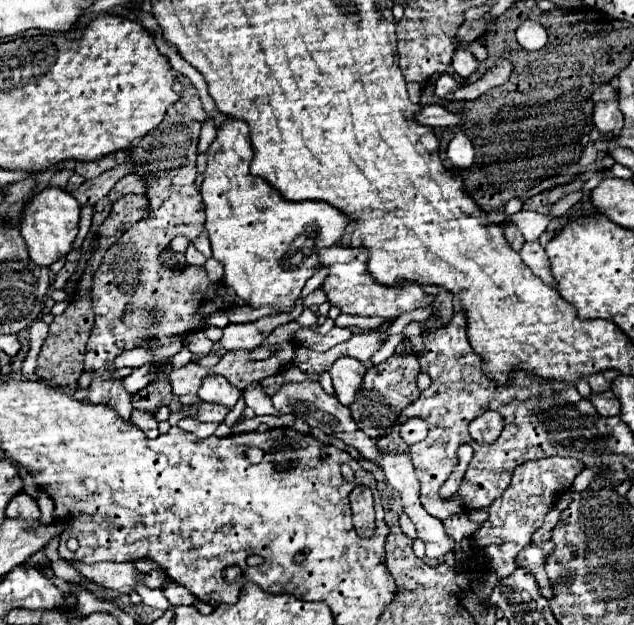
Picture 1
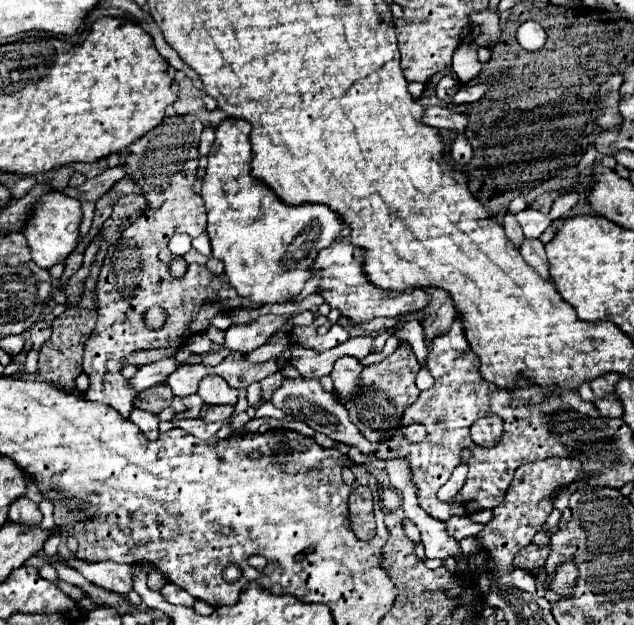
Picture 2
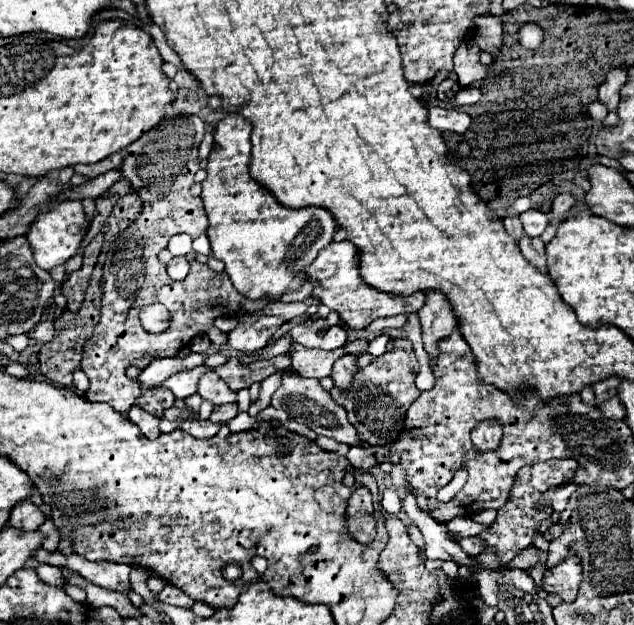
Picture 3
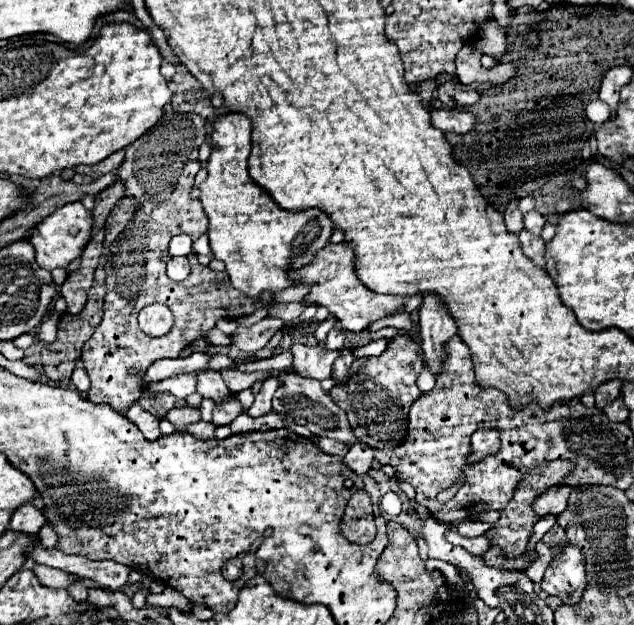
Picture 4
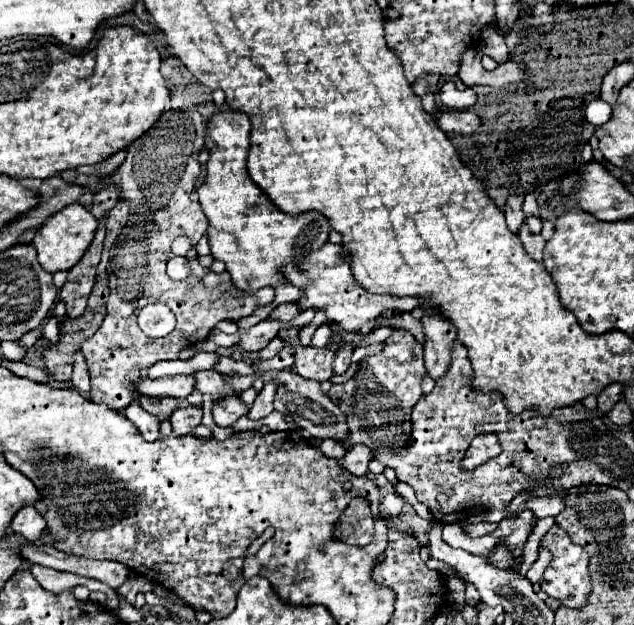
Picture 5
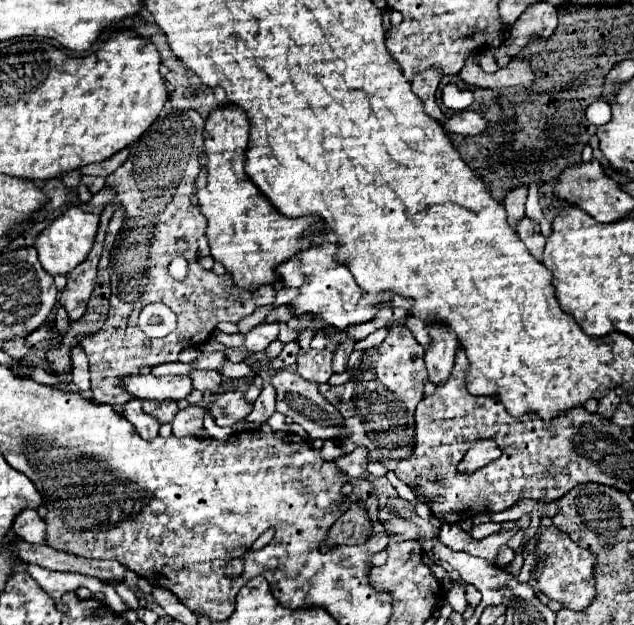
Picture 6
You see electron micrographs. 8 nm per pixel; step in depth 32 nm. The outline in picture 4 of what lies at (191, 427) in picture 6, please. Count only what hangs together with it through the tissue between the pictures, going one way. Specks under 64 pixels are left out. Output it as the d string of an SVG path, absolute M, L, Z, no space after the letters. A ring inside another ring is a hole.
M180 408L166 416L174 424L174 432L186 432L186 428L194 422L200 422L200 410L196 408Z

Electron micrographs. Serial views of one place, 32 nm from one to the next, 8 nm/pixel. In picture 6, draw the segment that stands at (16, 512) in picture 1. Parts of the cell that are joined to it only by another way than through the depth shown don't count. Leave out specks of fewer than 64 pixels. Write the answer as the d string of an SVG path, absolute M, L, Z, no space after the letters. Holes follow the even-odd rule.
M24 510L16 518L12 532L18 538L22 538L24 542L30 542L30 544L44 544L44 540L46 540L46 524L38 516L36 510Z

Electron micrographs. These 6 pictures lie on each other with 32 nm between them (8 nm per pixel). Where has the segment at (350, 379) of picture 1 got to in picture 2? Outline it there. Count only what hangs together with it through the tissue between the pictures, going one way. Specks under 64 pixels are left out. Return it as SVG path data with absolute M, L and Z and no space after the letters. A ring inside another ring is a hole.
M342 356L340 360L334 362L334 370L330 372L330 376L342 400L348 400L348 396L352 396L352 388L356 388L356 380L362 370L364 368L354 356Z

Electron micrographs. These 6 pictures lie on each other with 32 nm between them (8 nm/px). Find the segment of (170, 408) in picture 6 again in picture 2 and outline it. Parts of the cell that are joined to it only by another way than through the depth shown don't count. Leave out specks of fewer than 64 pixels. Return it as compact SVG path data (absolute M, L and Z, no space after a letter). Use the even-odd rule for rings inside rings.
M158 384L154 388L148 388L148 390L142 390L136 398L136 408L140 410L146 410L146 412L152 412L152 414L160 414L164 408L168 408L172 404L172 390L170 388L164 388L164 384Z

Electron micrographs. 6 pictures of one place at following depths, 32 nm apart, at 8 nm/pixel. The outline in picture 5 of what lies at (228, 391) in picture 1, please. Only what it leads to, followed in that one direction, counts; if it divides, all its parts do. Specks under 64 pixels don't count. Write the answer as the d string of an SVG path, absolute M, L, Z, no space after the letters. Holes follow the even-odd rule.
M206 370L206 372L194 372L192 374L196 384L194 388L200 390L202 394L206 396L212 396L214 400L218 400L220 396L226 394L226 384L224 384L224 378L222 374L218 374L216 370Z

